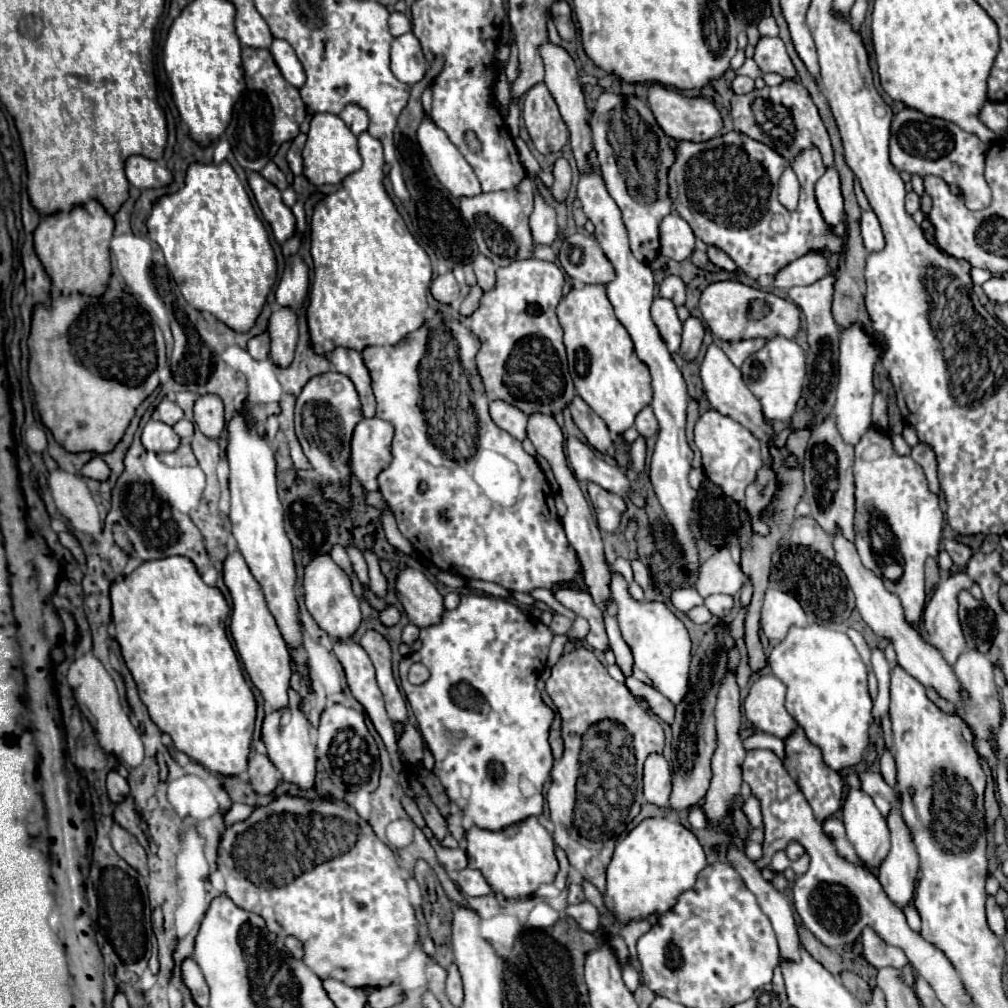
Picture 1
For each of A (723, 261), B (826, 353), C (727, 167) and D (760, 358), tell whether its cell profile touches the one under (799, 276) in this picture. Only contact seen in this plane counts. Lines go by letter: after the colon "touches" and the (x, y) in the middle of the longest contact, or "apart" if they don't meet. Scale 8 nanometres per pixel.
A: apart
B: touches (809, 284)
C: touches (791, 261)
D: apart

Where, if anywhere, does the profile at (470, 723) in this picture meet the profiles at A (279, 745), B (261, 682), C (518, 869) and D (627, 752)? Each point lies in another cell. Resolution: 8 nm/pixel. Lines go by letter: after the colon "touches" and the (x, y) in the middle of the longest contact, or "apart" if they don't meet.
A: apart
B: apart
C: touches (503, 826)
D: touches (550, 769)

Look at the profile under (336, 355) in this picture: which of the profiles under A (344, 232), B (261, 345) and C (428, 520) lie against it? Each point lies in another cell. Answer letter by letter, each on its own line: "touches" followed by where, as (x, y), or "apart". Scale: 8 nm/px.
A: touches (344, 346)
B: apart
C: touches (370, 383)

